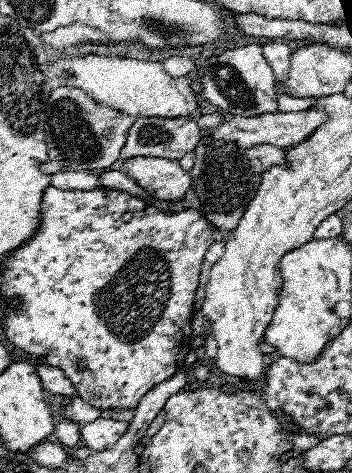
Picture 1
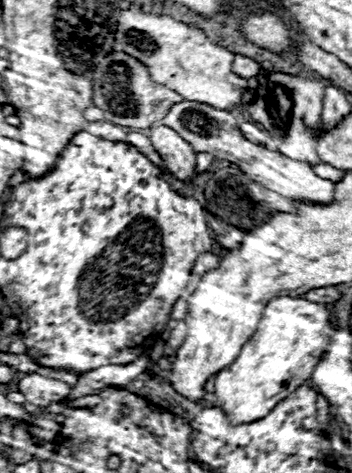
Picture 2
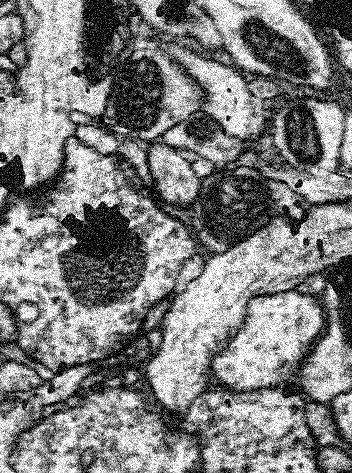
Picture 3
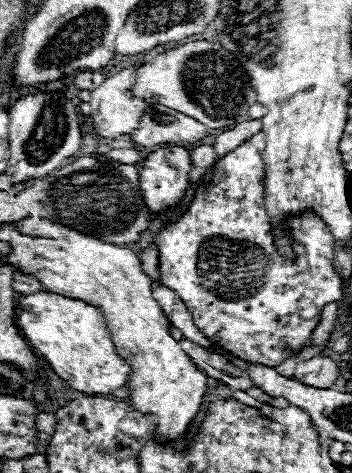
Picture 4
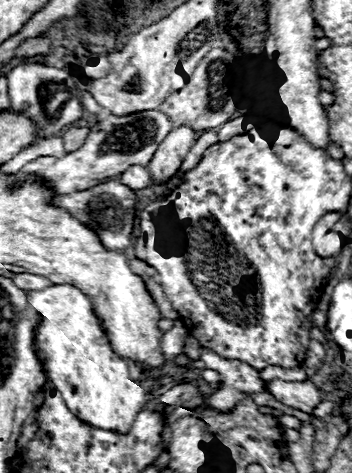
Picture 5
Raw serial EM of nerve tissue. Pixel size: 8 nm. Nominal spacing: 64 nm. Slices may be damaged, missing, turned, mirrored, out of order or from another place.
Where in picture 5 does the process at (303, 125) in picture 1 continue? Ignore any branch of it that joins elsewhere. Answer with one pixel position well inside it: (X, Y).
(123, 141)

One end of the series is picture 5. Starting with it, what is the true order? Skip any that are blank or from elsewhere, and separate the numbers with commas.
5, 2, 1, 3, 4

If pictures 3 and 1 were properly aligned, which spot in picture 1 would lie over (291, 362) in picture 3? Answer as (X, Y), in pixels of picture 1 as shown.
(345, 299)

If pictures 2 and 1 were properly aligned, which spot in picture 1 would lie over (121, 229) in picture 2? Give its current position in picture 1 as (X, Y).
(119, 263)

